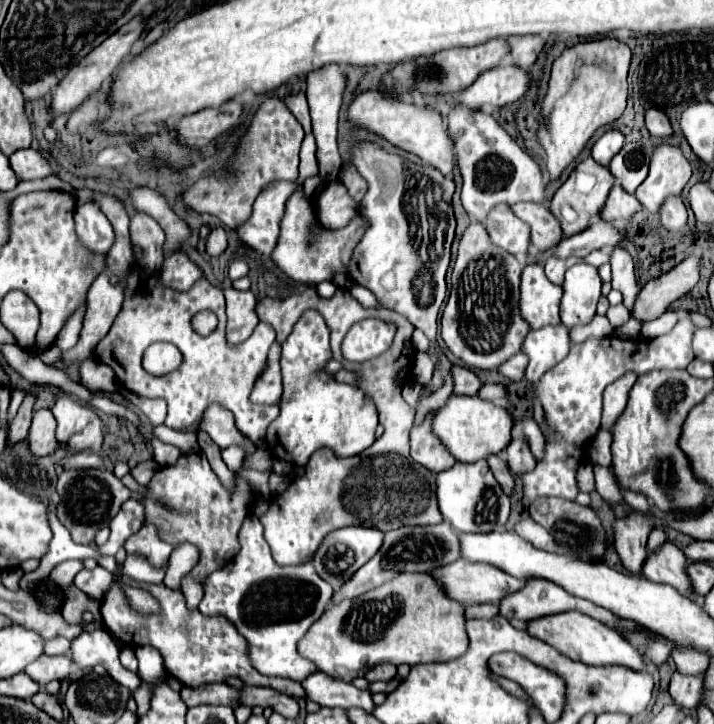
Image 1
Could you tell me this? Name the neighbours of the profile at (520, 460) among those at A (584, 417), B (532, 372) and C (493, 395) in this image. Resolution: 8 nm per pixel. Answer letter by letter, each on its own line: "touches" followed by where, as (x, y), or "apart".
A: touches (530, 469)
B: apart
C: apart

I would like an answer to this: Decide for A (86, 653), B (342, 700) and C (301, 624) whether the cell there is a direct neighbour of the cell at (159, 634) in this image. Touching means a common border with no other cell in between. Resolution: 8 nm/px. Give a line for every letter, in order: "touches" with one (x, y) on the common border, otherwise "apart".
A: touches (110, 634)
B: touches (302, 688)
C: touches (246, 644)

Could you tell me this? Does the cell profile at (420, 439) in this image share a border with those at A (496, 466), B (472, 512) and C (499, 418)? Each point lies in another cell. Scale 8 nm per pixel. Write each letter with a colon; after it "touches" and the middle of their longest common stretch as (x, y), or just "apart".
A: apart
B: touches (447, 469)
C: touches (440, 439)

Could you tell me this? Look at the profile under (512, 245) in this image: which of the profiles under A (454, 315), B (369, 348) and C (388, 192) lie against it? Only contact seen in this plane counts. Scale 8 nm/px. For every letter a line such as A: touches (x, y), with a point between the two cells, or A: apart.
A: touches (497, 246)
B: apart
C: apart

